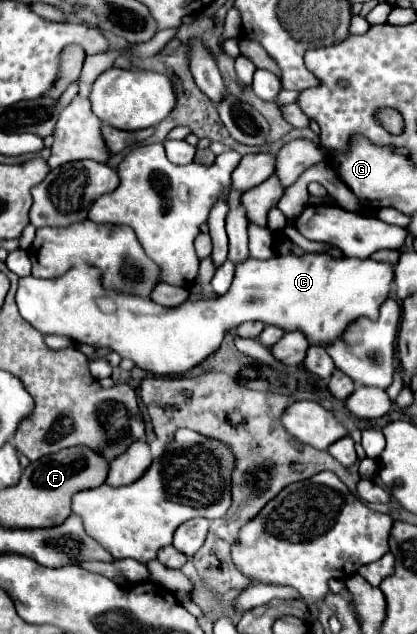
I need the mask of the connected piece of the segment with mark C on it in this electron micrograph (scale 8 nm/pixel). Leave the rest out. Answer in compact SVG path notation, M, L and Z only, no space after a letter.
M304 254L304 256L274 256L268 260L240 262L230 290L216 300L182 302L176 308L164 308L154 304L150 298L136 298L106 290L100 280L100 272L92 266L78 264L64 276L54 280L38 280L34 276L20 278L16 304L26 322L30 322L42 334L66 334L80 344L98 348L112 348L122 358L134 360L140 368L158 376L178 376L200 364L220 346L226 330L240 326L242 322L262 320L264 324L276 324L286 332L302 330L310 344L322 344L336 340L344 328L360 318L376 318L380 304L388 298L394 280L394 266L388 262L374 262L372 258L330 258L328 254Z

